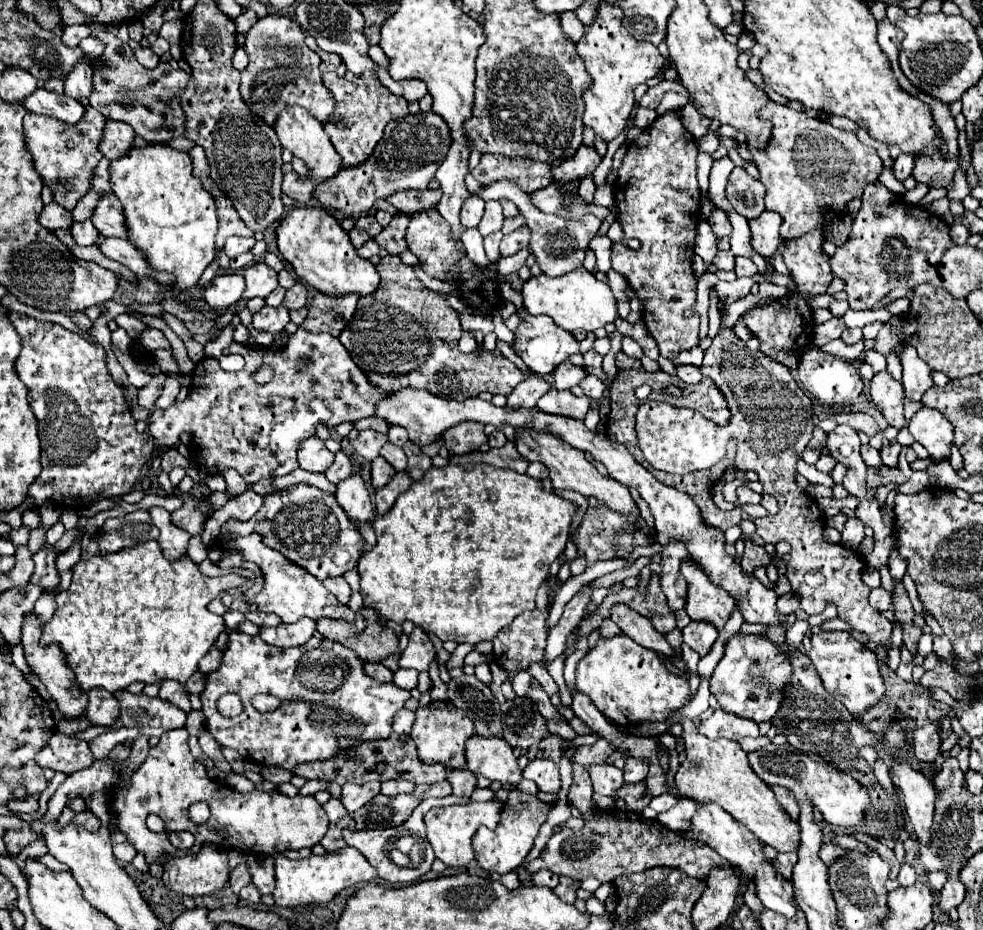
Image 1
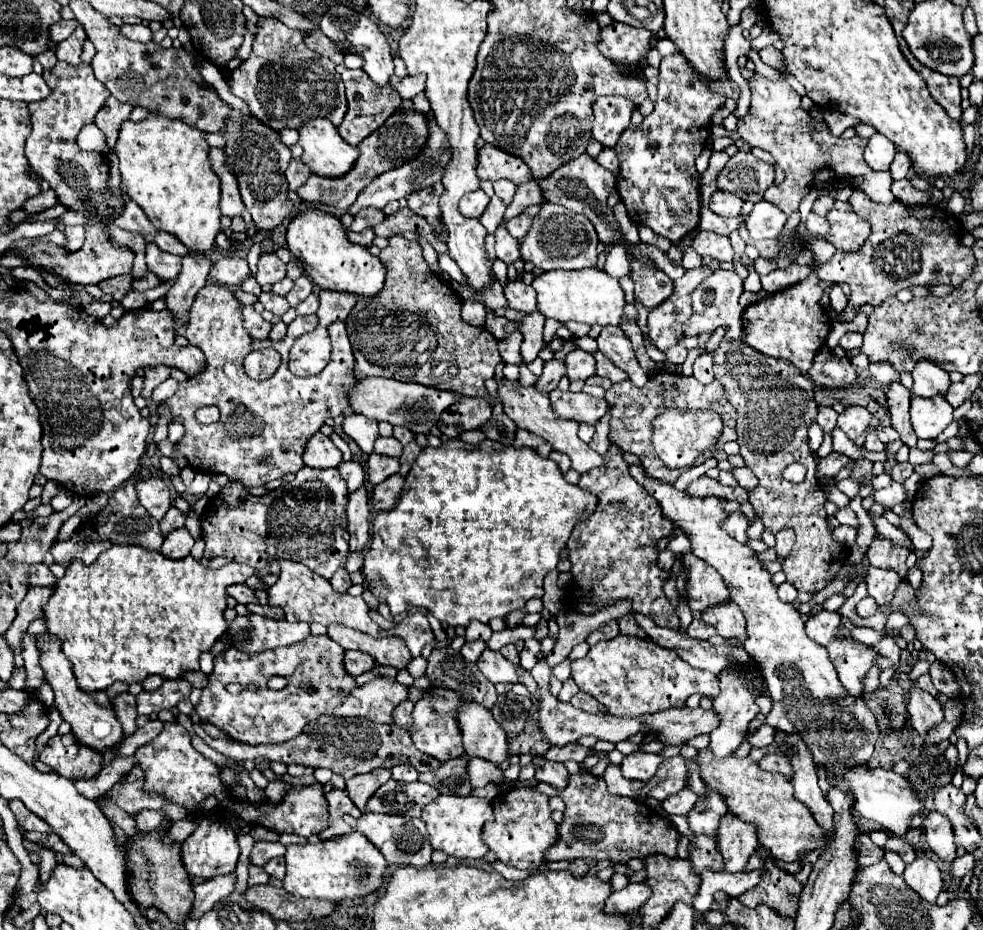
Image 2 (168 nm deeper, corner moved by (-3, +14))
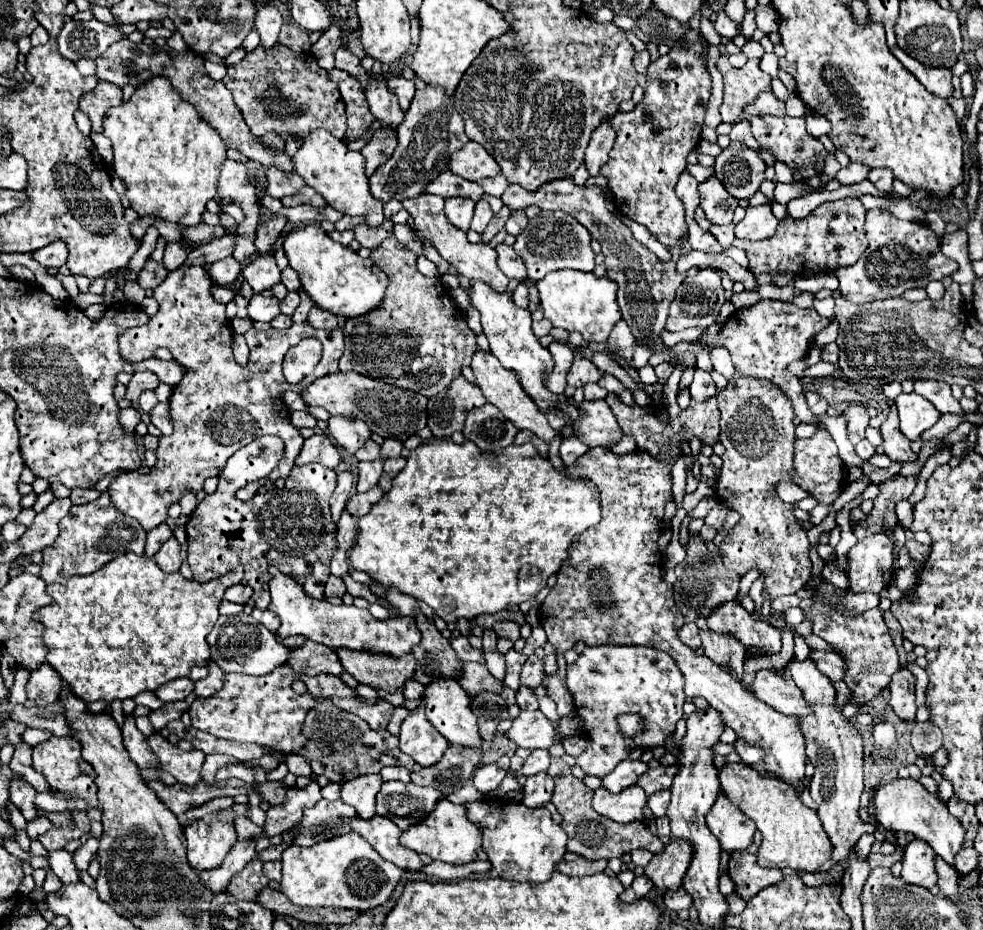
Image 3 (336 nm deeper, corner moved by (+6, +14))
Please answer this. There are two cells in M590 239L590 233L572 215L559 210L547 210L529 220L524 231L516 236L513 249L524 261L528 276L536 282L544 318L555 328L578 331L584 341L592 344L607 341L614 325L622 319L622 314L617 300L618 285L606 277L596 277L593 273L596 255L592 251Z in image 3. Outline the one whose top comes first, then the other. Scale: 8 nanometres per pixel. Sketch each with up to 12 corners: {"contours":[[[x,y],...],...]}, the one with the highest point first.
{"contours":[[[541,211],[514,251],[532,281],[559,269],[593,272],[587,229]],[[593,272],[536,282],[544,318],[607,341],[622,319],[618,285]]]}

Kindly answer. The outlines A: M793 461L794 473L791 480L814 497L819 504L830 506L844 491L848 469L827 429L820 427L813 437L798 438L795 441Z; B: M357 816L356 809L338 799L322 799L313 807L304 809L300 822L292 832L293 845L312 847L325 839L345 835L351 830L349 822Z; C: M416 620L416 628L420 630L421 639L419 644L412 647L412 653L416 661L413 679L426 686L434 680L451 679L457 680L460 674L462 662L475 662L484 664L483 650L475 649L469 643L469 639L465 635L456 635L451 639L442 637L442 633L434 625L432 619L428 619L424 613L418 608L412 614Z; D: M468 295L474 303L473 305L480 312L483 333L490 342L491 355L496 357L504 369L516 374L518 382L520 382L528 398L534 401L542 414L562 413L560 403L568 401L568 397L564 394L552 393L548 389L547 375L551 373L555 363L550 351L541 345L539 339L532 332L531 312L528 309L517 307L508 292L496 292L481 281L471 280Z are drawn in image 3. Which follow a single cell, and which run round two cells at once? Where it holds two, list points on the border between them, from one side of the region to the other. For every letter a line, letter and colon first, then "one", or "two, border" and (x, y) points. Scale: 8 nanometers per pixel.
A: one
B: one
C: two, border (449, 640), (449, 646), (462, 661)
D: one

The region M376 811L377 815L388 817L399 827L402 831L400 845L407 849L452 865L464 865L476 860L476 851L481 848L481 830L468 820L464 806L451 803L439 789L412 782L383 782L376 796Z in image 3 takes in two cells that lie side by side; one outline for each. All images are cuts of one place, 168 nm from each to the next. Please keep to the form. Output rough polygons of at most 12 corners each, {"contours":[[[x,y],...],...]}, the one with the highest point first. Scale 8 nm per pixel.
{"contours":[[[386,781],[376,811],[403,832],[445,795],[433,787]],[[444,798],[402,832],[400,845],[432,860],[471,863],[479,827]]]}

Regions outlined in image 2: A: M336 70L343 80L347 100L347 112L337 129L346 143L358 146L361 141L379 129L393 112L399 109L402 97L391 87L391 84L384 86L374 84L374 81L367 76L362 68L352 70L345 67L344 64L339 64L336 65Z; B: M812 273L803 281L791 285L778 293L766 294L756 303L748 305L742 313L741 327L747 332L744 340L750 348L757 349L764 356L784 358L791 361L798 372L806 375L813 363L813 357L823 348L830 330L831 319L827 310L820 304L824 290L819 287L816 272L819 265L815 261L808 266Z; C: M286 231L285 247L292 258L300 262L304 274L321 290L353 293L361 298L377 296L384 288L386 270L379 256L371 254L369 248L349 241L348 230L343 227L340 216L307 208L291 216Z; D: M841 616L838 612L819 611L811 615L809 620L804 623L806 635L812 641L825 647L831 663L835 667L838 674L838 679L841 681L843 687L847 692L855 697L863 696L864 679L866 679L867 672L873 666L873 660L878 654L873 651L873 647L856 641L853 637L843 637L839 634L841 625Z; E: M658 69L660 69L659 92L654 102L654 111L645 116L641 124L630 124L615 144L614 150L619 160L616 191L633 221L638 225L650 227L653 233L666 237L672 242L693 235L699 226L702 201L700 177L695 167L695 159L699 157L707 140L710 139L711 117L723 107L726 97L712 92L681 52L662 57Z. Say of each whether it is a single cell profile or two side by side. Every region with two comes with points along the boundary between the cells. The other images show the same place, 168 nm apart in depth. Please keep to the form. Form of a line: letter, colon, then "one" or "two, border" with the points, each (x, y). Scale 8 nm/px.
A: one
B: one
C: one
D: one
E: one

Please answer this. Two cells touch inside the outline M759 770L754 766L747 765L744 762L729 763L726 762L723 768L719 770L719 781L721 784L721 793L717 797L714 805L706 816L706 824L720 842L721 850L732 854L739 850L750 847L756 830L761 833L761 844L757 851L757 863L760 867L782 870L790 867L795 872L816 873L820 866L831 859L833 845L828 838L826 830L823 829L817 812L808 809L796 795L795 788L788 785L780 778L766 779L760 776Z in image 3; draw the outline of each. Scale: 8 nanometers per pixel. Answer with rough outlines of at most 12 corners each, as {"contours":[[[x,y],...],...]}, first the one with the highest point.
{"contours":[[[744,762],[721,790],[761,833],[760,867],[816,873],[833,845],[817,812]],[[723,791],[706,824],[730,854],[750,847],[754,821]]]}

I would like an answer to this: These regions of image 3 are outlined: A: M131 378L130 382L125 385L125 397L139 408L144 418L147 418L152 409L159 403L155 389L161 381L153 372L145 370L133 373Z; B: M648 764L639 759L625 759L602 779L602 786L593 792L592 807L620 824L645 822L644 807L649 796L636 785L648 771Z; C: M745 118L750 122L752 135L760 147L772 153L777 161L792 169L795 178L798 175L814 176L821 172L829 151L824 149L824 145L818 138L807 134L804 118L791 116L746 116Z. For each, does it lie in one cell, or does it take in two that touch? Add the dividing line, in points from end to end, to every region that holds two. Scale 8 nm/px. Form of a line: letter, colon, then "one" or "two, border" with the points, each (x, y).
A: two, border (154, 390), (144, 390), (137, 398), (136, 404)
B: two, border (635, 785), (628, 786), (619, 792), (610, 792), (603, 786), (601, 787)
C: one

